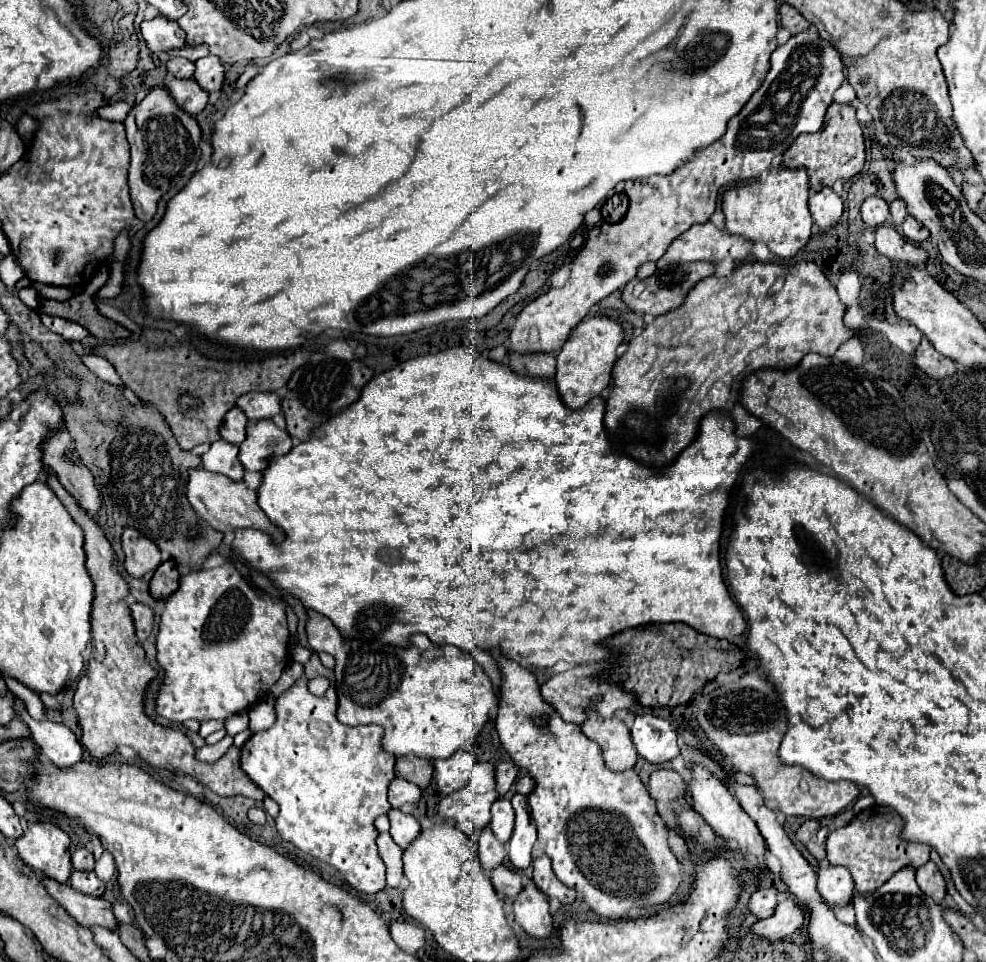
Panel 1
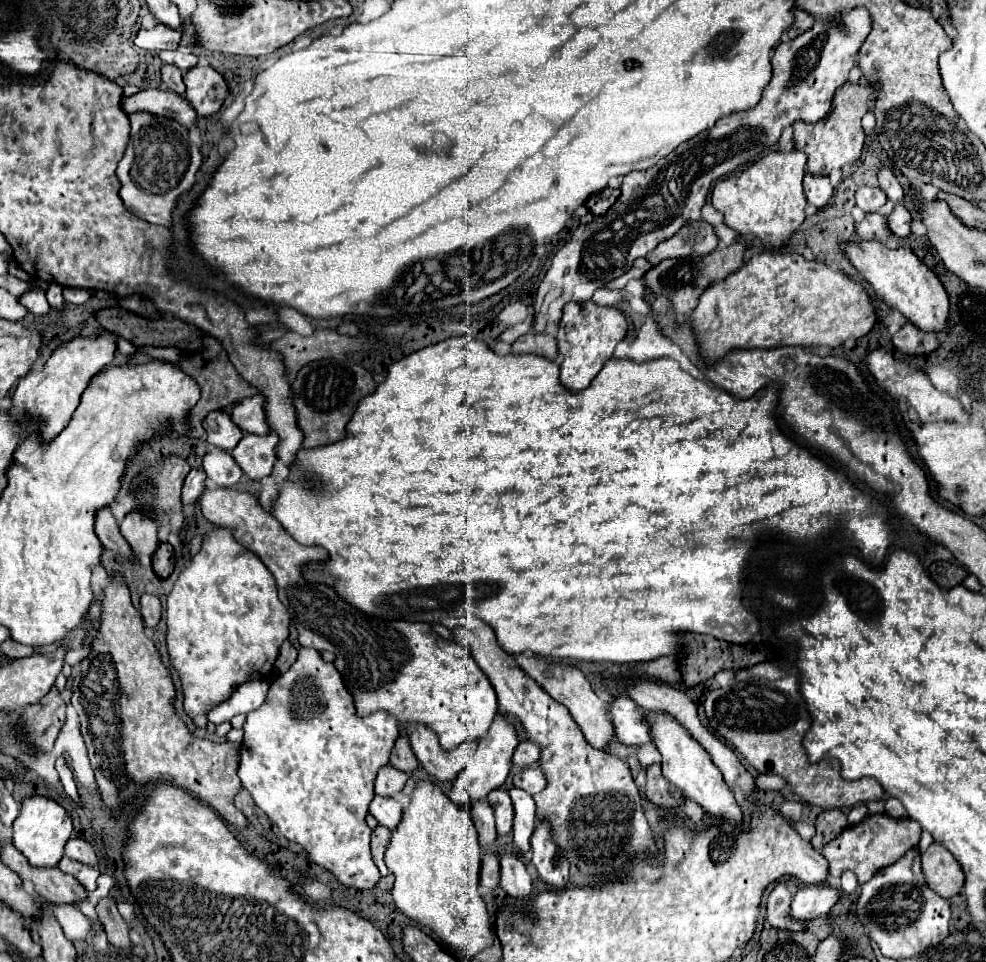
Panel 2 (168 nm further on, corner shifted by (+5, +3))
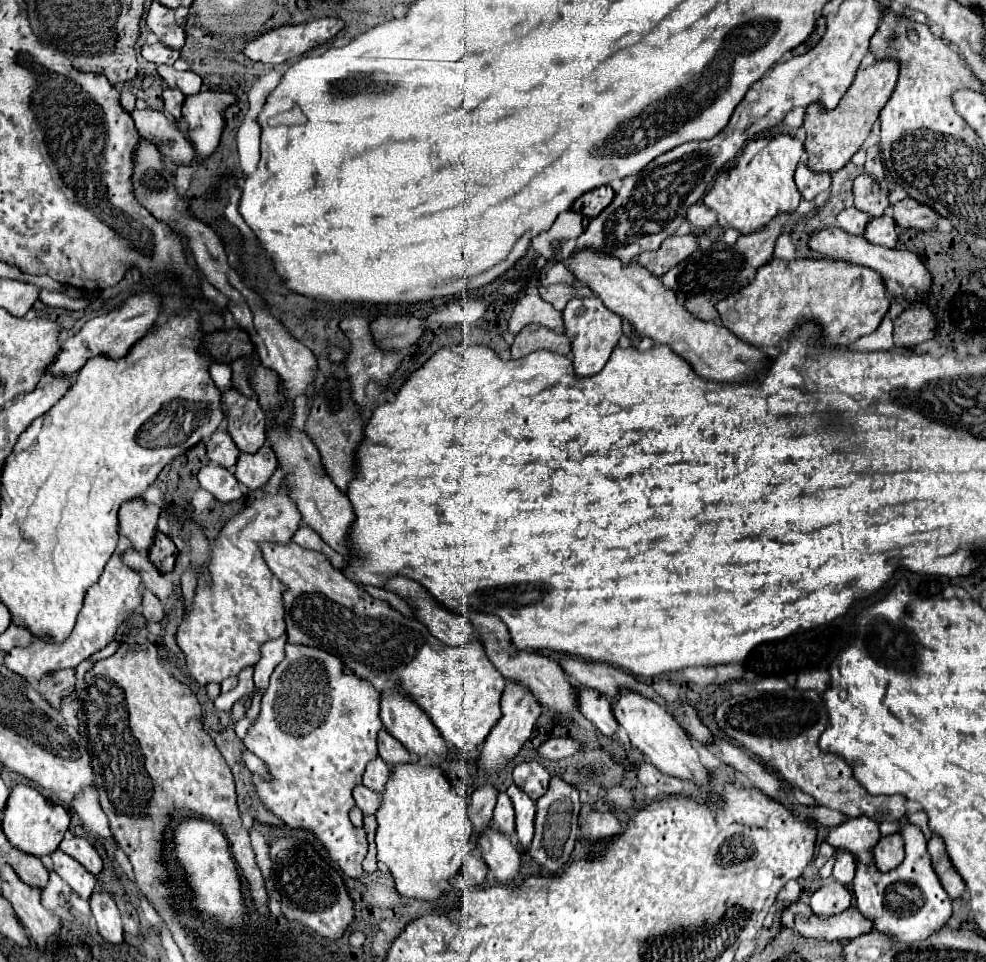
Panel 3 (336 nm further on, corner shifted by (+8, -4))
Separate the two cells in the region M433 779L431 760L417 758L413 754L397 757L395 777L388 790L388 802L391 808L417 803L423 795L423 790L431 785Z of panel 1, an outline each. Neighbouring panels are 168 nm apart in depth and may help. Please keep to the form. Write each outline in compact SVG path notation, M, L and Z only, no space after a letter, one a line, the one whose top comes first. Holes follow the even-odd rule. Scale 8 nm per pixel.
M402 755L396 758L395 776L401 777L414 785L418 785L420 790L426 789L433 780L433 765L431 760L417 758L416 755Z
M395 776L389 785L388 802L391 808L401 808L405 804L414 805L422 795L423 790L418 785Z

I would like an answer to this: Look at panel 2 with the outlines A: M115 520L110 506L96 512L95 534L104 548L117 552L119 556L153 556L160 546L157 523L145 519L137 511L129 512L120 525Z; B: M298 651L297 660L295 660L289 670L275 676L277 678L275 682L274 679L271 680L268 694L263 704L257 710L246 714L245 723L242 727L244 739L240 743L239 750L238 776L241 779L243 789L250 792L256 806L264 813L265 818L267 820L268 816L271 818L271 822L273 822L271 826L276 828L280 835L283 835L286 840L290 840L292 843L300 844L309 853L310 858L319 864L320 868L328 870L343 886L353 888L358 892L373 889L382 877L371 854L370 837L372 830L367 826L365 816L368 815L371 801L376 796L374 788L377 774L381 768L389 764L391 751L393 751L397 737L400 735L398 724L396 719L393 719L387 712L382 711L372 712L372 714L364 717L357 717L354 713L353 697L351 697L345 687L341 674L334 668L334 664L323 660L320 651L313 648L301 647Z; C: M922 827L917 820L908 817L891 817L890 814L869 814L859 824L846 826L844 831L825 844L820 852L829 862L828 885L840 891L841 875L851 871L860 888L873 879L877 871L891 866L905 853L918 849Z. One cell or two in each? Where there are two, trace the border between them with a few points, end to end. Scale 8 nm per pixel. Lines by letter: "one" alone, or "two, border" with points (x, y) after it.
A: two, border (120, 525), (120, 534), (134, 555)
B: one
C: one

